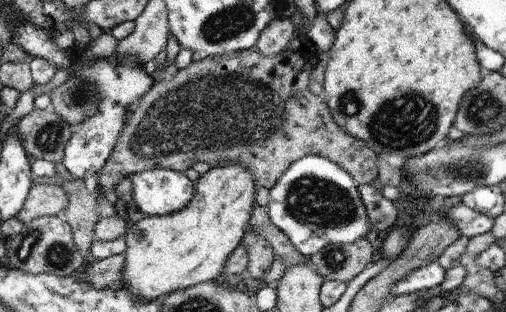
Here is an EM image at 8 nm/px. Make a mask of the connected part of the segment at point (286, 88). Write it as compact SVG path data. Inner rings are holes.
M298 32L296 33L293 46L288 46L288 48L279 52L277 55L267 57L260 51L256 52L256 50L244 49L233 52L230 55L205 56L199 61L192 61L186 68L179 70L172 80L156 82L151 86L151 89L146 94L142 95L140 100L134 104L134 108L131 110L130 116L125 122L124 130L121 131L120 138L117 140L117 144L113 148L112 154L109 156L108 162L106 162L105 166L97 173L97 186L99 187L101 194L113 199L114 186L116 186L122 178L129 177L134 173L150 169L172 169L184 172L184 170L188 170L188 168L192 167L192 164L196 161L206 162L206 164L209 164L211 167L216 165L227 165L228 163L240 163L252 173L258 188L266 187L267 189L271 189L281 177L281 174L294 161L308 155L320 155L339 164L346 172L349 172L352 175L352 178L354 178L358 185L372 185L374 180L378 178L378 166L376 165L377 154L367 145L367 143L362 142L360 139L355 139L353 136L350 136L349 133L344 132L334 122L330 109L326 106L323 97L316 96L309 89L310 73L319 62L317 54L317 46L307 38L306 34Z

